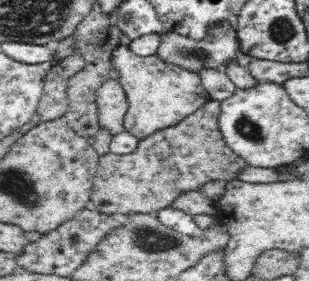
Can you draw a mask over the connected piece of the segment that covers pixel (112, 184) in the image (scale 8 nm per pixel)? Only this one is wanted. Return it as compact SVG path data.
M209 100L177 125L159 129L159 131L139 139L137 149L131 153L116 154L110 151L105 155L98 155L98 167L93 180L90 206L101 213L107 214L156 214L160 209L171 206L181 194L200 191L203 184L208 184L215 180L228 182L238 179L240 173L251 165L248 165L243 157L238 156L224 142L218 124L220 111L220 102Z

